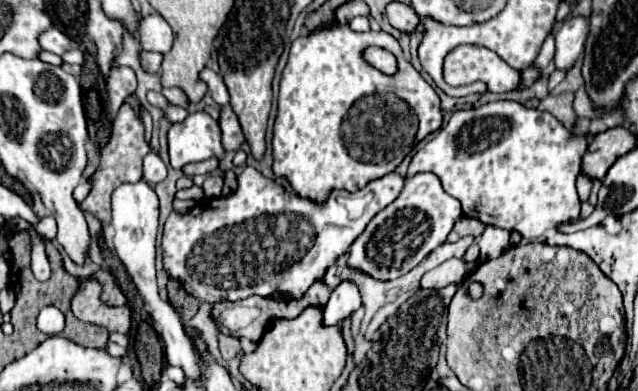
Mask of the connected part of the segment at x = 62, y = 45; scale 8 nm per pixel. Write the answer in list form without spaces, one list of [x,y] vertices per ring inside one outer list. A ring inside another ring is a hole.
[[[49,28],[47,32],[43,32],[43,34],[39,36],[39,44],[41,44],[43,50],[49,50],[49,52],[59,54],[59,56],[61,56],[63,52],[71,50],[71,48],[77,48],[75,40],[67,38],[67,36],[65,36],[63,32],[59,32],[57,28]]]

